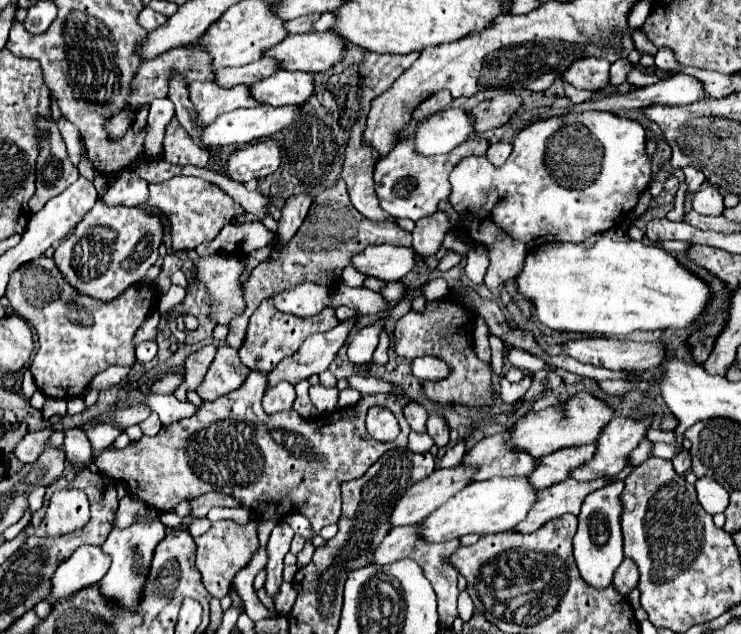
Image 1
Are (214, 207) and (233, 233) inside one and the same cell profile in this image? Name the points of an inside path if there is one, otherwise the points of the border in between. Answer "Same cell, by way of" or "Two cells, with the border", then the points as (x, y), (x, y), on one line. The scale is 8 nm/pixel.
Two cells, with the border (195, 251), (201, 244), (215, 240), (224, 226), (227, 226), (229, 223), (242, 222), (244, 219)

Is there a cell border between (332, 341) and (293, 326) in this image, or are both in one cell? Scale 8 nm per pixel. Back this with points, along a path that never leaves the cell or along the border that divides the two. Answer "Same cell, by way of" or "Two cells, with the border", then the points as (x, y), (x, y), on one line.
Two cells, with the border (267, 375), (284, 358), (295, 354), (312, 334), (329, 332), (332, 328), (338, 326), (339, 322)

